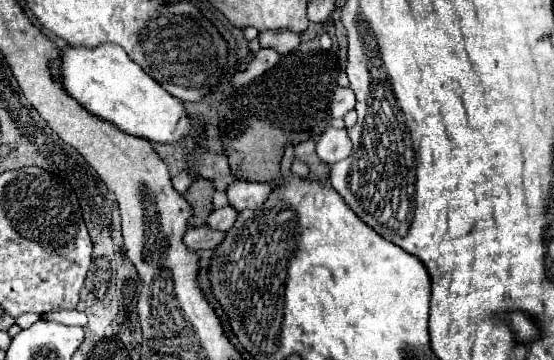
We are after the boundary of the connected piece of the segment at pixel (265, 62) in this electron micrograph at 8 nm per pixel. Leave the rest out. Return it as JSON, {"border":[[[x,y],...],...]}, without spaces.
{"border":[[[260,48],[260,50],[256,52],[254,60],[250,62],[248,70],[244,70],[244,72],[236,72],[236,74],[234,74],[234,78],[232,78],[234,86],[248,84],[250,80],[262,76],[262,74],[264,74],[266,70],[270,70],[278,60],[280,60],[280,52],[276,52],[274,48]]]}

